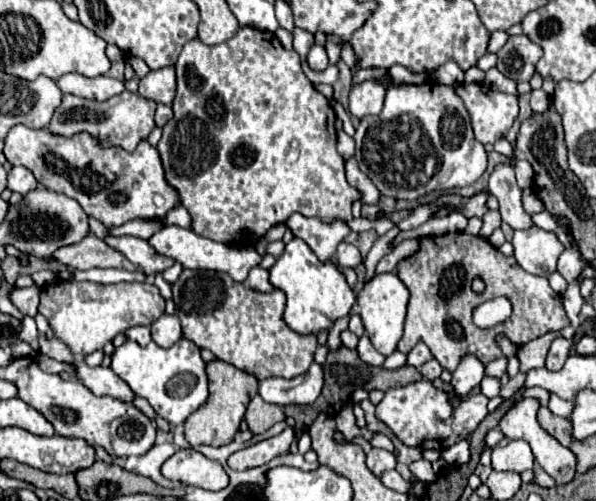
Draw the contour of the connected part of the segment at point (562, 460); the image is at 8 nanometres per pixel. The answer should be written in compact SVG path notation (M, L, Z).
M521 399L521 401L517 401L517 403L503 415L503 419L501 419L501 423L499 423L499 429L501 429L503 435L509 437L509 439L523 439L523 441L527 441L529 447L531 447L531 451L533 451L533 455L535 455L537 465L539 465L547 475L551 475L551 477L557 481L557 485L565 485L565 483L569 483L569 481L573 479L573 475L575 475L575 455L573 455L567 447L563 447L555 437L551 437L551 435L537 423L537 409L539 409L539 401L537 401L537 399Z

